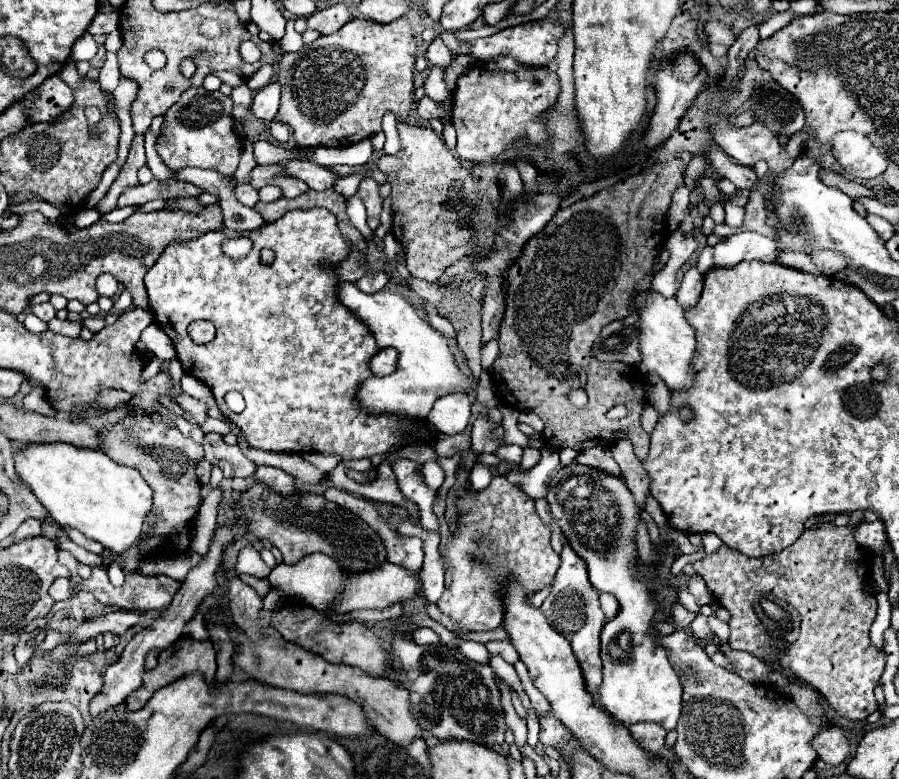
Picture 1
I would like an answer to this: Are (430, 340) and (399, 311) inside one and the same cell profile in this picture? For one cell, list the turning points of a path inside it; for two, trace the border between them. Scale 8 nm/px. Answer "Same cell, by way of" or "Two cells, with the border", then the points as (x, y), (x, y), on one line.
Same cell, by way of (410, 328)

